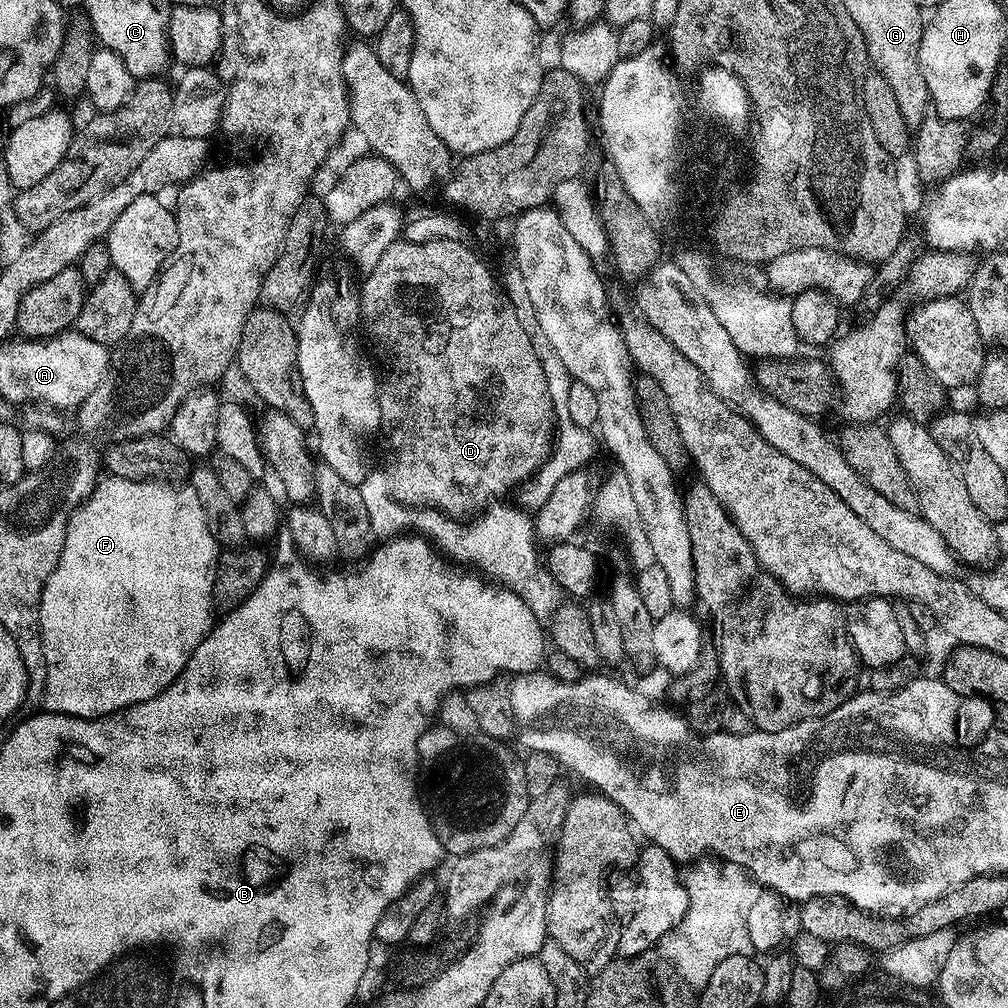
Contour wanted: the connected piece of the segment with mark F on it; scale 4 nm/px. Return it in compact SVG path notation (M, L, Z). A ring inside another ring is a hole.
M107 478L99 483L96 491L68 519L66 542L58 558L58 566L50 574L40 595L40 641L44 651L44 704L49 712L77 716L83 720L97 720L100 716L111 716L138 702L154 698L186 666L190 654L208 635L213 623L214 601L212 583L216 577L218 545L206 526L206 514L202 514L202 502L198 502L196 489L191 486L177 486L172 482L155 480L121 480Z

